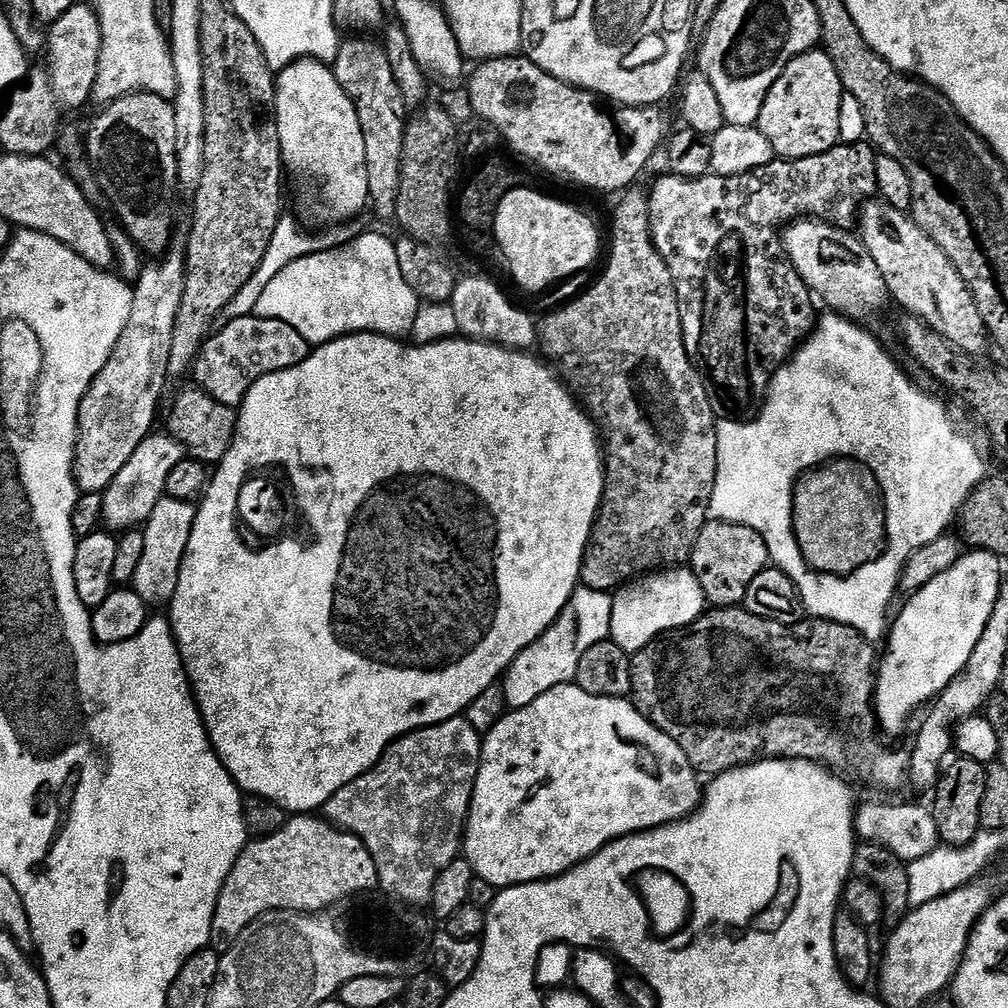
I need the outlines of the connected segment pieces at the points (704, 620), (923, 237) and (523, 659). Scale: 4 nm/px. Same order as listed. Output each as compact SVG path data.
M733 606L730 608L713 607L711 610L705 611L704 615L699 616L692 624L688 624L684 628L675 628L672 632L665 632L654 642L650 642L641 652L632 656L632 673L634 674L634 686L632 687L631 699L634 701L640 713L651 720L655 728L661 728L663 732L670 738L674 738L674 742L678 742L678 746L682 746L682 750L686 754L686 758L692 763L697 773L704 774L709 772L709 777L715 778L722 772L729 772L732 768L741 768L743 764L751 764L761 757L764 758L783 758L786 760L812 760L815 764L823 764L829 770L835 770L837 773L843 774L846 771L846 742L856 742L856 726L878 726L874 701L876 699L876 677L878 669L878 652L876 656L877 645L873 641L867 640L857 628L851 628L845 624L839 624L833 620L821 620L819 618L805 618L796 624L783 624L780 621L767 620L764 617L756 617L747 611L744 606Z
M872 198L859 209L858 235L863 240L866 250L870 250L870 258L878 262L878 268L882 270L882 276L886 278L888 293L893 301L896 300L905 309L905 313L919 316L927 323L934 320L934 314L938 312L938 304L942 310L948 310L948 320L943 330L946 330L947 340L959 349L959 351L973 353L974 344L966 340L966 336L973 334L976 342L988 342L988 327L984 325L982 314L976 305L974 294L968 288L968 284L958 274L955 259L948 256L919 228L917 221L907 211L895 209L891 202L880 201L880 198Z
M581 587L568 601L557 621L530 646L520 652L505 673L502 689L509 709L522 709L547 690L575 681L584 654L611 635L612 596L607 592Z

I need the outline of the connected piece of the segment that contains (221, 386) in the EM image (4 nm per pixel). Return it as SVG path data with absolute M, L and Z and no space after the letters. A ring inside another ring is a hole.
M250 315L225 323L221 328L217 336L209 335L204 341L194 363L195 383L231 408L244 403L244 395L258 378L298 366L314 351L298 330L274 318Z

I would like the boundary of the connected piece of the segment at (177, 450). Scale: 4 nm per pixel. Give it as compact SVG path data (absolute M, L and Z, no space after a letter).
M153 431L141 445L134 450L133 456L118 471L102 493L104 499L104 520L109 529L132 528L147 524L150 514L154 514L154 506L166 495L166 478L170 478L170 470L178 466L178 462L186 459L186 449L182 441L167 431Z

